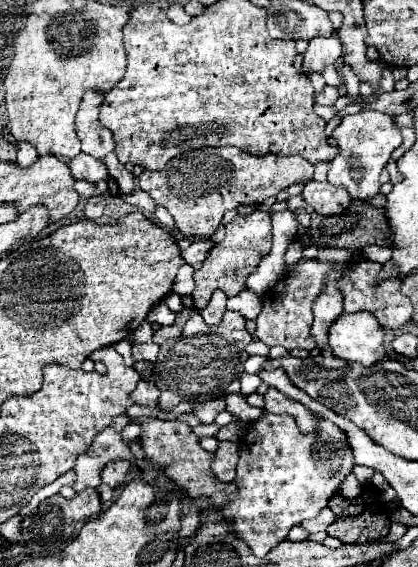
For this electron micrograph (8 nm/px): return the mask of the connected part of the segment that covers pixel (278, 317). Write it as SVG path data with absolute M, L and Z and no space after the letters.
M300 259L294 269L288 273L288 277L282 277L272 289L264 293L264 307L256 319L256 337L264 341L268 347L282 345L288 351L302 347L302 349L316 349L316 341L310 335L312 327L312 303L324 289L324 277L326 273L336 267L338 263L320 263L316 259Z

